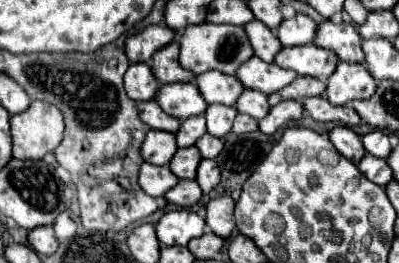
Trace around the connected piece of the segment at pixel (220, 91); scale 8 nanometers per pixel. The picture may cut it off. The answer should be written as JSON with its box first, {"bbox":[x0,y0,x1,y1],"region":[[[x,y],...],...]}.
{"bbox":[196,71,244,105],"region":[[[218,71],[198,75],[196,87],[200,89],[206,103],[222,103],[222,105],[234,105],[234,101],[244,91],[234,75],[224,75]]]}

